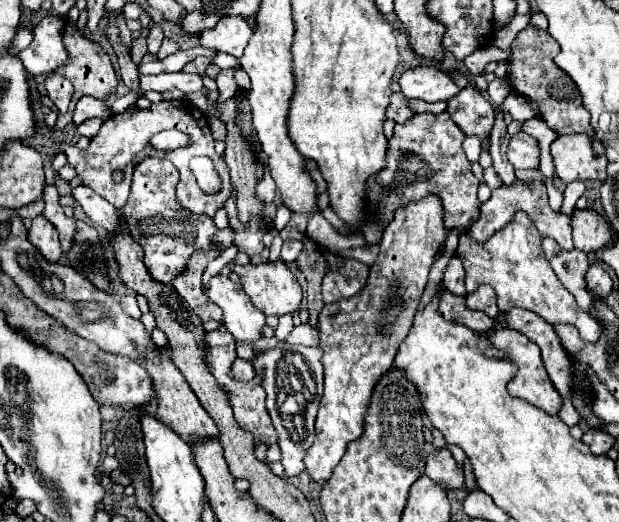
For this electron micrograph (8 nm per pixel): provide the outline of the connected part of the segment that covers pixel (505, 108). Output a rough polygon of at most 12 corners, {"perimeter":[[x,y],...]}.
{"perimeter":[[510,93],[502,103],[502,113],[514,121],[536,117],[524,97]]}

